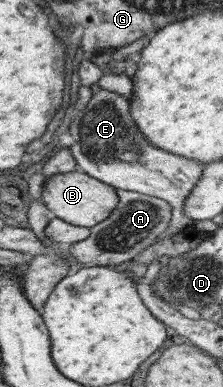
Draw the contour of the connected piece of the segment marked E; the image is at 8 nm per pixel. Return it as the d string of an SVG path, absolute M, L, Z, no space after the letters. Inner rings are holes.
M101 88L95 90L86 106L81 111L74 111L67 129L73 138L68 150L79 171L115 190L158 197L170 205L169 227L156 238L157 242L193 224L183 215L181 206L189 190L197 183L204 164L153 147L133 123L126 97Z

